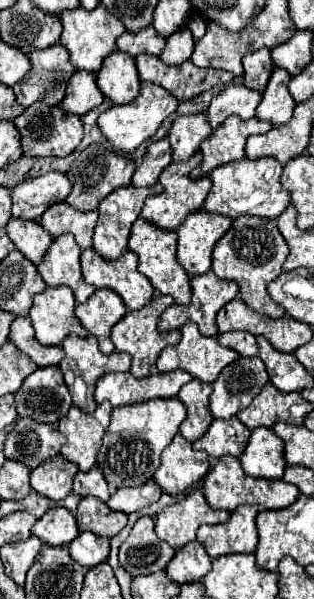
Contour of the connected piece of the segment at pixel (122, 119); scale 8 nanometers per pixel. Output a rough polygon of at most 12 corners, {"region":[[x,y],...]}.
{"region":[[141,82],[139,96],[99,116],[113,150],[133,152],[179,100]]}

